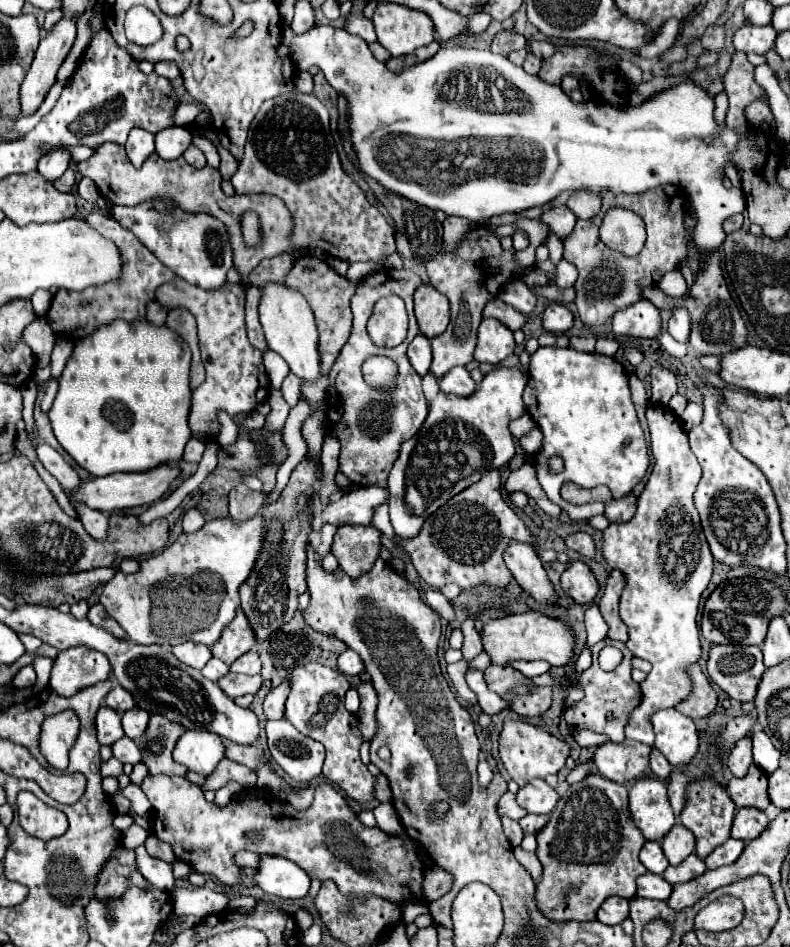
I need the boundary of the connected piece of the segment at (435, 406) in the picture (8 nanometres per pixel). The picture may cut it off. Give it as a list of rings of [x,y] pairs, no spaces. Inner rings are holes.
[[[524,350],[520,354],[520,366],[494,368],[476,386],[472,396],[460,398],[460,396],[440,392],[430,402],[430,414],[428,414],[424,426],[420,428],[420,434],[416,434],[416,438],[410,438],[408,442],[404,442],[400,456],[394,462],[394,468],[388,476],[390,522],[394,526],[394,534],[400,540],[418,536],[420,526],[432,512],[436,512],[442,504],[446,504],[448,498],[460,494],[462,490],[466,490],[468,486],[478,482],[478,478],[482,478],[478,464],[490,464],[490,460],[492,460],[492,470],[498,470],[506,462],[512,460],[514,438],[508,430],[508,424],[526,414],[526,406],[522,402],[522,392],[528,382],[528,364],[530,364],[530,354]],[[408,484],[424,484],[424,490],[430,486],[440,486],[440,490],[448,490],[448,492],[444,492],[436,500],[428,502],[426,510],[418,516],[418,514],[414,514],[412,506],[406,502]]]

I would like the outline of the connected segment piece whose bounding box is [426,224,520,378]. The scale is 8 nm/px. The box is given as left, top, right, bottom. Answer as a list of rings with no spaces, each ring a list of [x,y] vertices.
[[[476,224],[456,244],[454,252],[442,250],[426,264],[430,284],[450,300],[450,312],[452,312],[446,332],[432,338],[434,360],[430,372],[436,378],[454,366],[466,366],[472,362],[472,354],[476,348],[476,330],[480,326],[484,306],[498,296],[500,288],[508,280],[520,274],[514,254],[516,254],[514,248],[510,250],[502,248],[500,238],[494,232],[490,232],[482,224]]]

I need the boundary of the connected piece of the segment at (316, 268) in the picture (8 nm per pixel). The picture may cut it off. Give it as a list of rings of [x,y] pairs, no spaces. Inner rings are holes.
[[[302,256],[294,262],[294,268],[286,276],[284,284],[292,290],[298,290],[308,300],[308,304],[312,306],[314,316],[316,316],[316,326],[318,326],[318,332],[320,332],[320,340],[318,340],[320,358],[324,362],[324,378],[320,378],[320,382],[316,382],[316,386],[302,386],[302,396],[306,400],[310,400],[316,408],[320,408],[324,404],[326,390],[328,390],[328,370],[332,368],[332,362],[336,360],[336,354],[340,354],[344,342],[348,340],[348,330],[352,326],[350,298],[356,292],[356,282],[350,282],[344,276],[332,272],[332,268],[326,262],[322,262],[320,258]]]

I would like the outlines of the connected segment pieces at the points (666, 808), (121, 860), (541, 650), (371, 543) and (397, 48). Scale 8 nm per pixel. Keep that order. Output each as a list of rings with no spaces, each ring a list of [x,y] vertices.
[[[652,776],[638,778],[630,786],[630,812],[646,840],[662,840],[676,824],[666,782]]]
[[[120,848],[116,852],[116,858],[112,858],[112,862],[108,862],[104,868],[104,874],[100,874],[100,882],[96,884],[96,898],[120,898],[128,886],[138,886],[140,890],[150,888],[148,882],[144,882],[144,876],[136,870],[134,852]]]
[[[534,610],[490,620],[482,626],[480,636],[492,664],[508,666],[512,660],[546,660],[552,666],[568,666],[574,658],[576,638],[570,636],[570,624]]]
[[[344,524],[338,528],[332,542],[332,554],[350,578],[358,578],[372,570],[382,550],[380,536],[380,530],[374,526]]]
[[[380,2],[372,16],[378,42],[392,54],[412,54],[420,46],[428,46],[434,40],[434,26],[428,14],[392,4]]]

